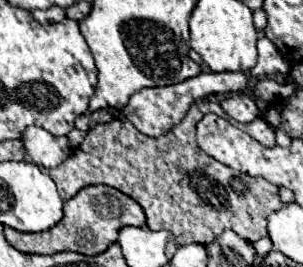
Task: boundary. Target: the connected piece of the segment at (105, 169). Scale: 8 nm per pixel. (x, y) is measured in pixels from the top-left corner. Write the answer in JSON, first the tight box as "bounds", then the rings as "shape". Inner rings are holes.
{"bounds":[49,101,283,245],"shape":[[[195,101],[187,115],[183,117],[181,123],[173,125],[167,133],[161,137],[147,137],[131,125],[127,119],[113,119],[109,123],[95,125],[83,143],[75,149],[75,153],[57,165],[55,169],[49,169],[51,179],[55,181],[59,195],[63,201],[71,199],[75,193],[79,193],[87,185],[109,185],[119,189],[121,193],[129,195],[135,199],[147,217],[147,227],[157,231],[157,229],[167,229],[177,237],[179,245],[189,245],[189,243],[201,243],[207,245],[211,243],[221,231],[233,229],[239,237],[245,241],[257,241],[261,237],[267,237],[267,217],[269,213],[277,211],[283,207],[277,187],[271,185],[267,179],[261,177],[249,177],[239,171],[233,171],[231,167],[211,159],[207,153],[203,153],[195,141],[195,125],[205,113],[221,113],[221,105],[217,101]]]}

